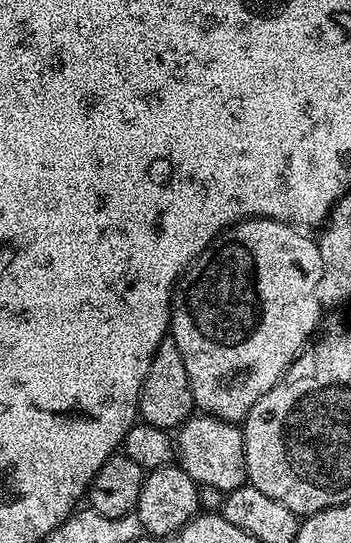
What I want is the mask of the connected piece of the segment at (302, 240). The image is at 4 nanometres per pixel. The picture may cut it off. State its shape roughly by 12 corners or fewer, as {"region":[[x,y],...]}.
{"region":[[245,218],[181,274],[197,407],[239,423],[317,333],[319,241]]}

